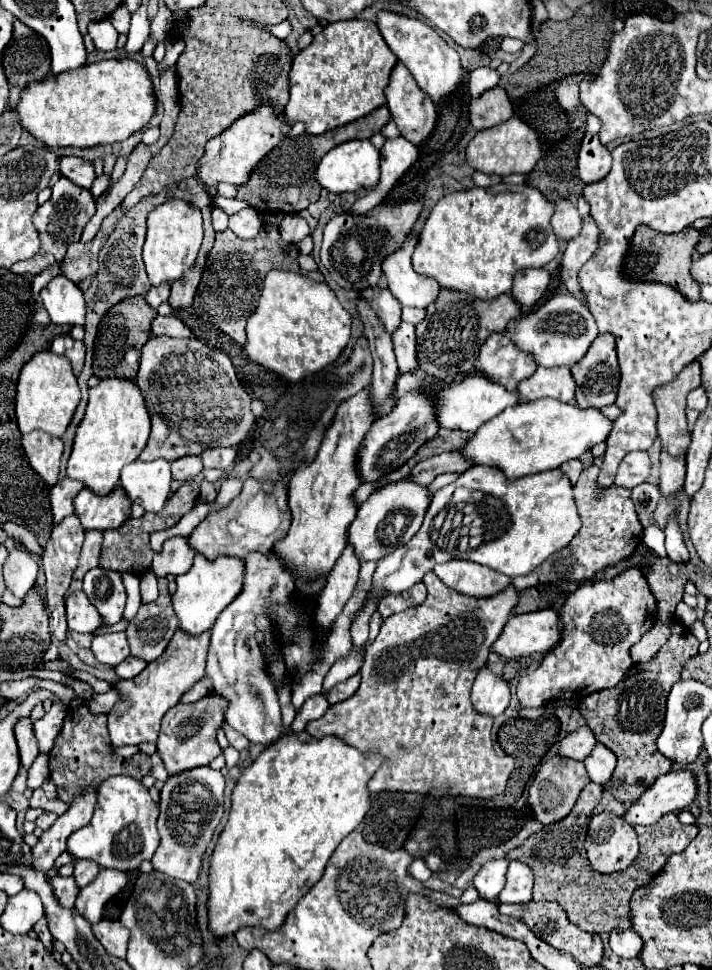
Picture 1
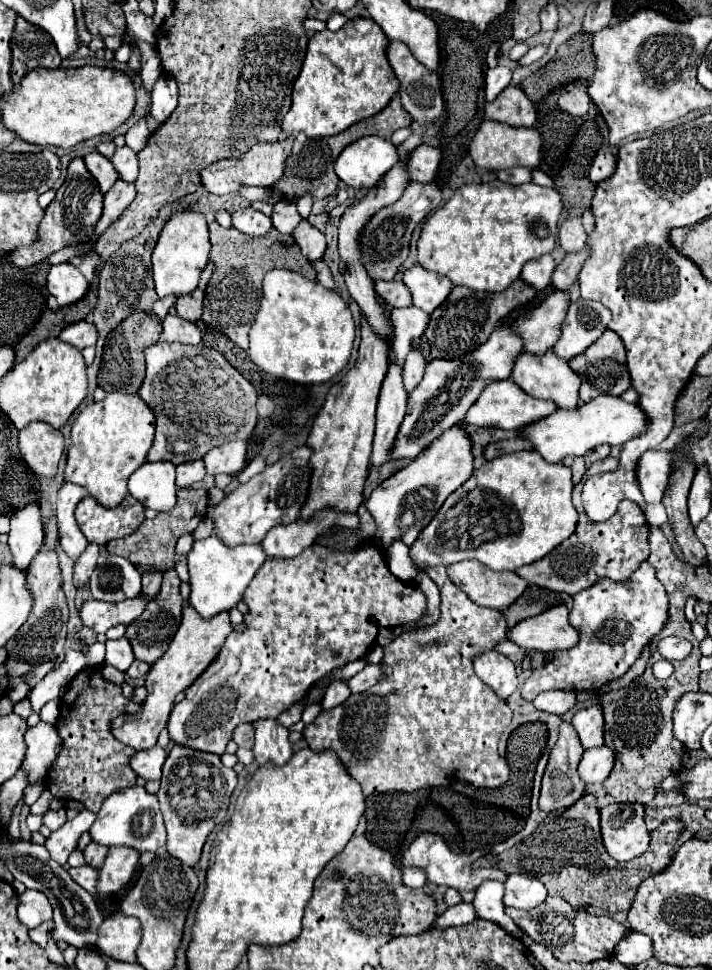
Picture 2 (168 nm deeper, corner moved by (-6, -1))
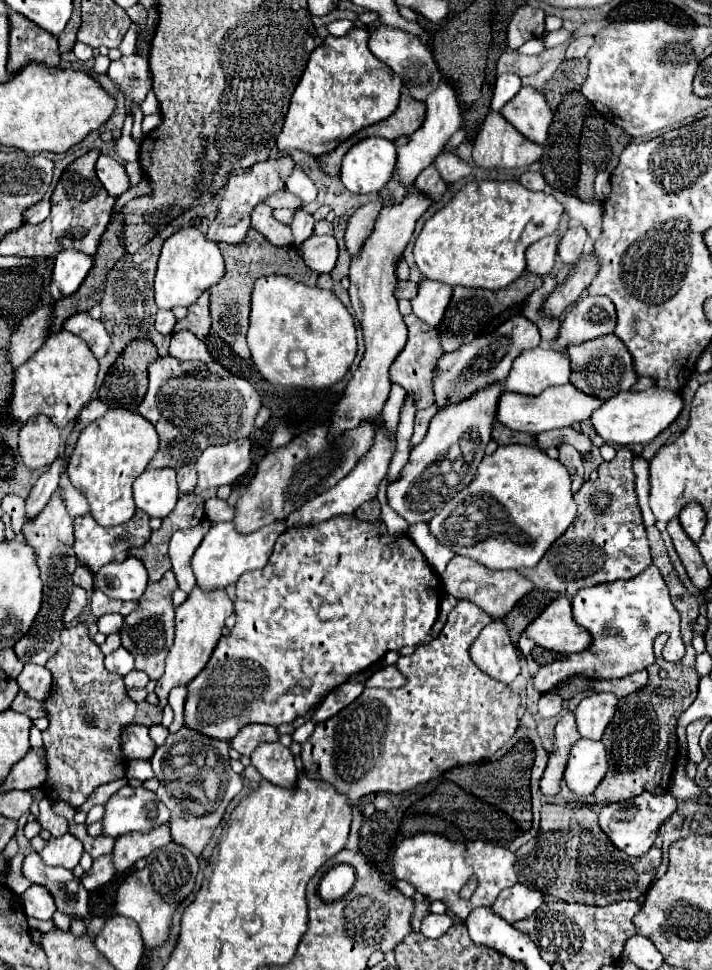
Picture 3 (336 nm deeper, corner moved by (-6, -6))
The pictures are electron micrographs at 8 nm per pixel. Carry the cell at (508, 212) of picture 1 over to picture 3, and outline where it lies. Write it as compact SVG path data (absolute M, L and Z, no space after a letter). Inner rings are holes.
M515 180L507 182L469 182L435 216L431 216L415 240L415 262L429 280L465 288L501 290L515 282L527 268L525 252L531 244L559 228L563 206L549 192L533 192Z

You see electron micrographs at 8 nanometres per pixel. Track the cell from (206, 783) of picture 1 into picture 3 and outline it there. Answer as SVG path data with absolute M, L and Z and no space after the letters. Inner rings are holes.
M181 728L175 734L169 734L167 742L159 746L151 758L155 778L159 780L157 798L171 812L171 838L175 844L185 846L195 856L201 856L203 848L213 836L213 830L219 826L229 802L241 792L243 780L229 766L229 744L219 740L209 740L199 732L189 732L189 728ZM183 742L187 752L175 754L175 746Z

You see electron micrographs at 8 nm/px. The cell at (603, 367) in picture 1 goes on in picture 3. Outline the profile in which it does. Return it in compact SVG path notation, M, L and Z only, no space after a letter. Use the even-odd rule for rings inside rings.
M599 336L597 340L589 340L585 344L577 344L567 350L567 356L571 360L571 384L579 388L581 392L595 396L599 400L609 400L617 392L629 390L637 382L637 374L633 370L633 360L625 344L615 336Z

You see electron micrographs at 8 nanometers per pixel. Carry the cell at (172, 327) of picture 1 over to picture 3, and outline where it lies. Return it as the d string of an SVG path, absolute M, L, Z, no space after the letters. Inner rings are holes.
M181 330L171 334L171 346L169 354L179 358L179 360L199 360L199 362L209 362L209 350L203 340L199 340L193 332Z

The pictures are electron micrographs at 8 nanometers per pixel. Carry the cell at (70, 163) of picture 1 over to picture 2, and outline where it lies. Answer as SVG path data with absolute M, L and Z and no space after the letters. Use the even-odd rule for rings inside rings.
M97 151L85 155L85 165L91 171L91 175L97 179L103 193L107 193L113 187L113 183L119 179L119 173L115 171L113 163Z

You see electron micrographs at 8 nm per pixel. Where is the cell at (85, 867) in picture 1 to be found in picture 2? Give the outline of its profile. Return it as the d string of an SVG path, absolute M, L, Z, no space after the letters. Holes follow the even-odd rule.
M89 843L89 845L85 847L83 855L85 855L87 865L91 865L91 867L97 867L97 869L99 869L99 867L103 865L103 861L105 861L107 847L101 847L99 843Z

